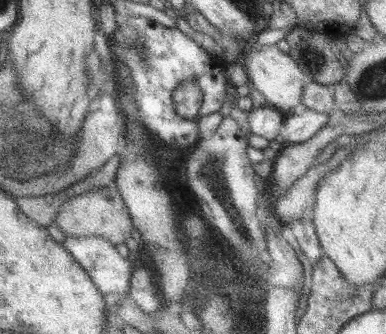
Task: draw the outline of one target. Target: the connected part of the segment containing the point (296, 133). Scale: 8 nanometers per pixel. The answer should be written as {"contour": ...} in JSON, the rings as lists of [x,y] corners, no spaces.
{"contour":[[[301,108],[285,118],[282,135],[286,144],[302,143],[318,133],[326,125],[327,116],[313,109]]]}

